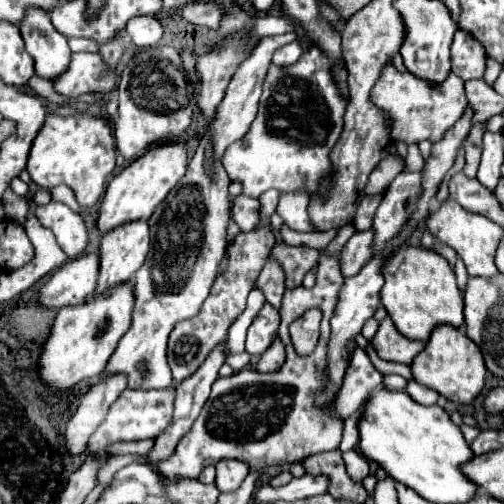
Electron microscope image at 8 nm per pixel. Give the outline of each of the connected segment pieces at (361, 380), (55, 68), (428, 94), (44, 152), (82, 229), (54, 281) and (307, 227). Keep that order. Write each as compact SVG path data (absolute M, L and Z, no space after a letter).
M356 348L348 364L344 384L336 394L332 414L338 420L346 420L362 406L366 396L370 396L382 382L384 374L372 366L368 354L362 348Z
M26 8L26 16L20 22L20 32L28 54L36 62L38 76L54 80L54 76L68 68L70 48L66 44L66 36L52 28L50 12L42 8Z
M392 64L382 70L378 84L372 88L370 100L384 112L392 142L402 140L406 144L420 144L422 140L432 140L432 144L436 144L462 118L462 112L466 112L468 106L462 78L450 74L442 84L438 84L438 88L430 88L426 80L410 76L408 70L398 72Z
M86 114L66 118L46 116L42 130L34 138L26 166L32 180L44 190L52 190L58 184L70 186L76 194L80 208L86 210L100 202L104 194L104 182L108 180L114 168L116 168L116 146L108 122Z
M50 202L48 206L38 206L34 214L42 226L54 232L60 248L66 252L68 258L76 258L86 250L88 244L86 226L80 214L72 212L66 204Z
M98 252L68 260L40 288L40 302L52 308L80 304L94 294L98 282Z
M292 192L292 194L282 194L278 202L278 216L284 220L286 226L290 226L296 232L314 232L314 224L310 224L308 216L308 204L310 200L306 198L306 192Z

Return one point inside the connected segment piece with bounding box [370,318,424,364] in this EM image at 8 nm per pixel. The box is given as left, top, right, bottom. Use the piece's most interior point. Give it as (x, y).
(389, 343)

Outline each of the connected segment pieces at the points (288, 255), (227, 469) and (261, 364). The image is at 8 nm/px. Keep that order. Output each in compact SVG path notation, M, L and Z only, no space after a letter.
M276 244L270 254L270 258L278 260L280 266L284 268L288 288L302 284L304 274L316 268L318 256L320 256L320 252L316 248L308 248L308 246L294 248L294 246L286 246L286 244Z
M220 460L216 464L216 484L222 492L232 492L244 482L248 472L250 468L240 460Z
M276 338L272 342L272 346L260 356L258 364L256 364L256 370L258 372L276 372L276 368L282 368L284 364L284 344L280 342L280 338Z

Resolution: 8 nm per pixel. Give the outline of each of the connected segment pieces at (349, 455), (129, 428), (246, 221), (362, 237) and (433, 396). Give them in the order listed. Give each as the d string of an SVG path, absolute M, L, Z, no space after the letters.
M348 450L346 454L342 454L342 458L344 458L344 464L346 464L346 472L350 472L350 478L356 484L362 484L362 480L370 474L368 460L360 452L354 452L354 450Z
M174 386L166 390L124 390L120 398L110 406L106 420L98 426L98 430L88 440L88 450L96 452L102 446L114 442L130 442L130 440L148 440L156 438L172 420L172 402L174 402Z
M236 196L232 200L232 220L240 226L242 232L250 232L258 224L258 200L250 196Z
M372 230L358 232L352 236L340 254L340 272L344 278L356 276L362 270L362 264L366 264L372 250Z
M414 380L408 382L406 392L408 392L410 396L414 396L414 400L416 400L418 404L434 404L434 402L438 402L438 398L440 398L440 394L436 394L436 392L430 390L430 388L424 388L422 384L418 384L418 382L414 382Z

